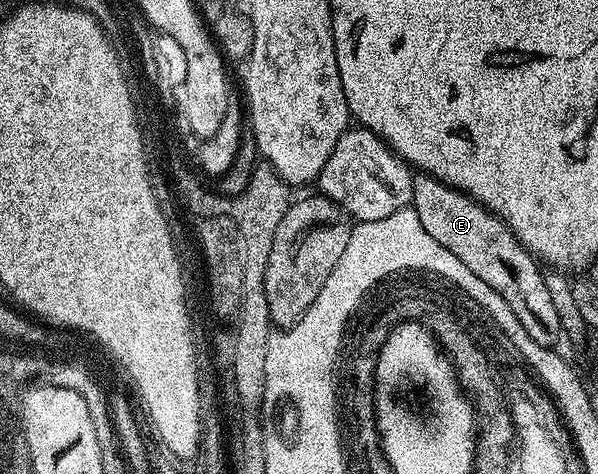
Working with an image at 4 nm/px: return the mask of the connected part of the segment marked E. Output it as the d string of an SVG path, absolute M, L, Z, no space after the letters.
M417 173L412 179L413 194L410 203L415 210L418 220L422 220L422 228L442 244L478 280L490 284L506 304L510 304L510 312L518 316L518 324L526 328L526 334L534 344L555 347L556 341L562 338L557 310L550 300L549 289L544 279L545 271L541 263L533 258L532 253L521 245L520 241L510 232L510 228L497 214L489 212L463 190L455 190L438 180L432 174Z

